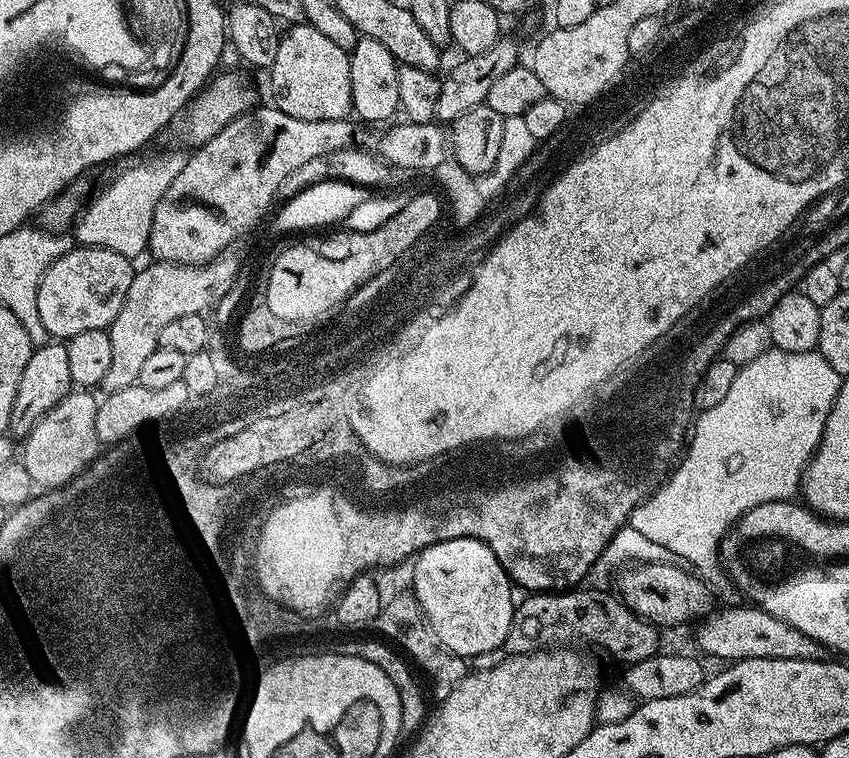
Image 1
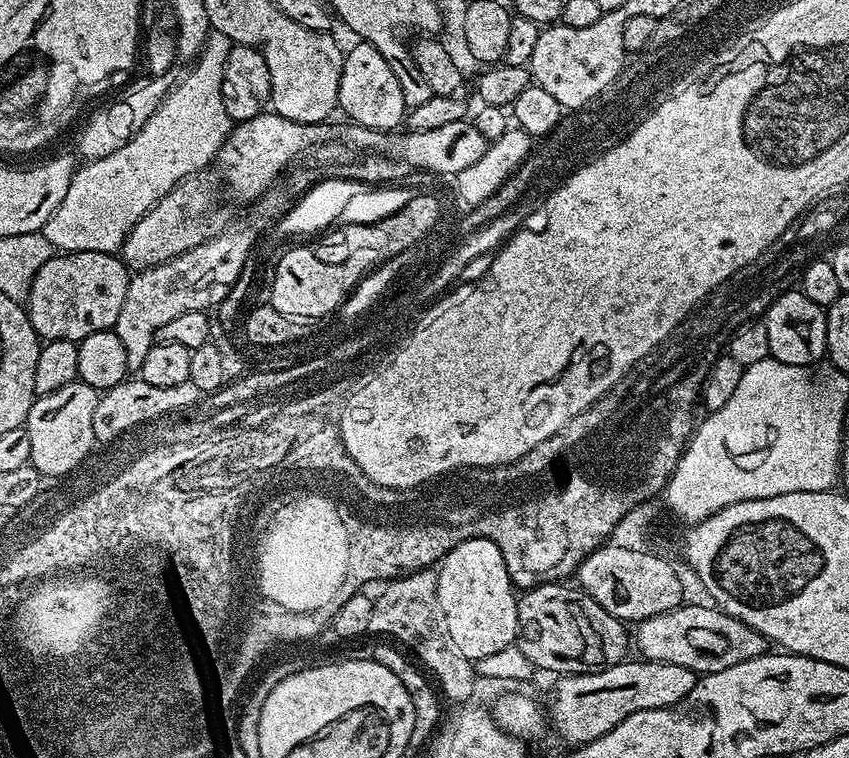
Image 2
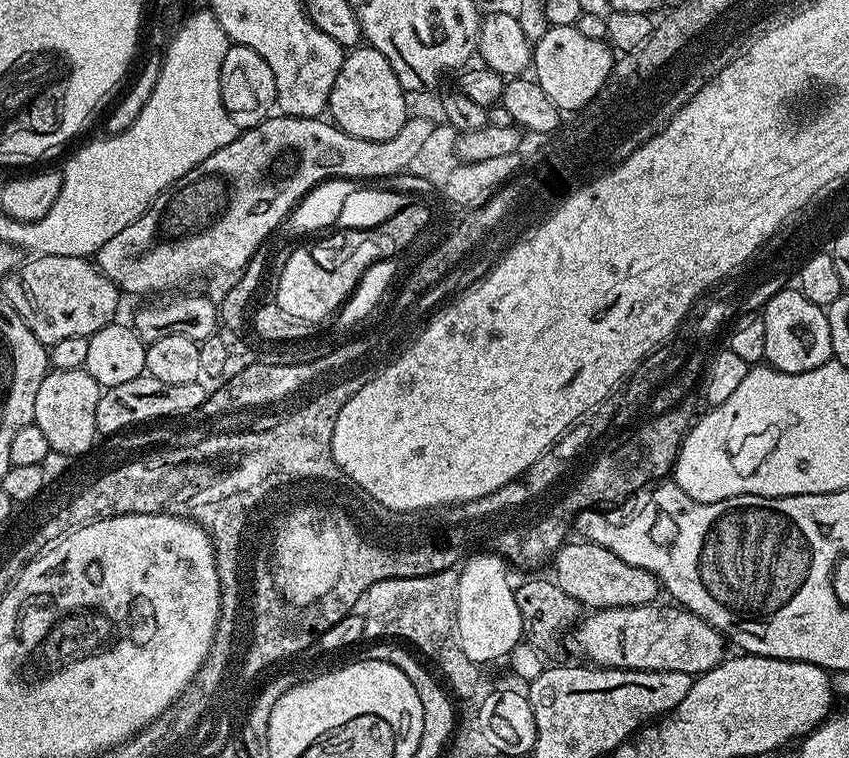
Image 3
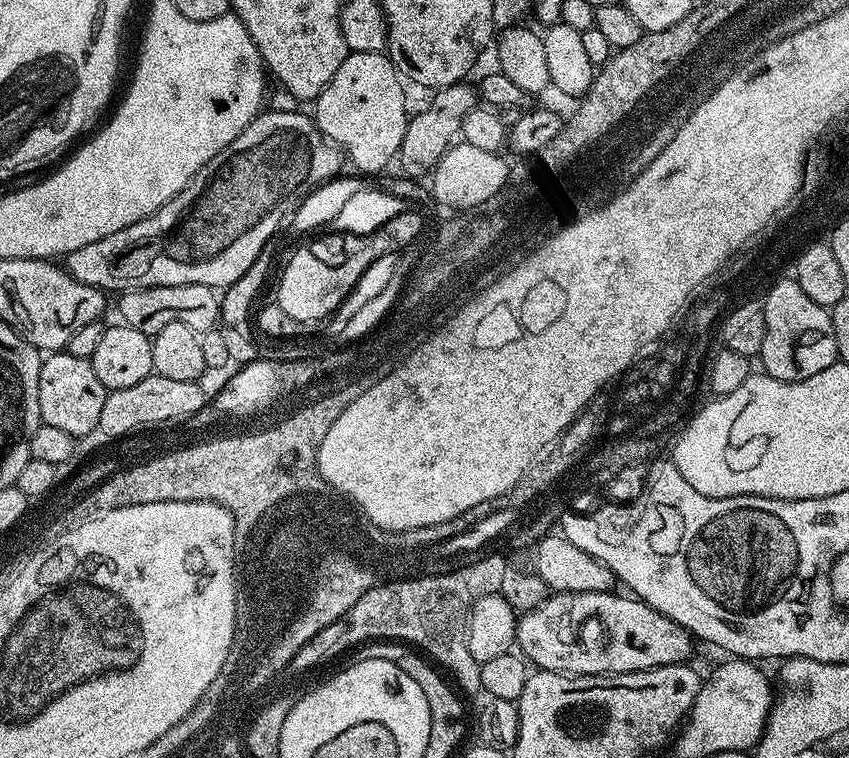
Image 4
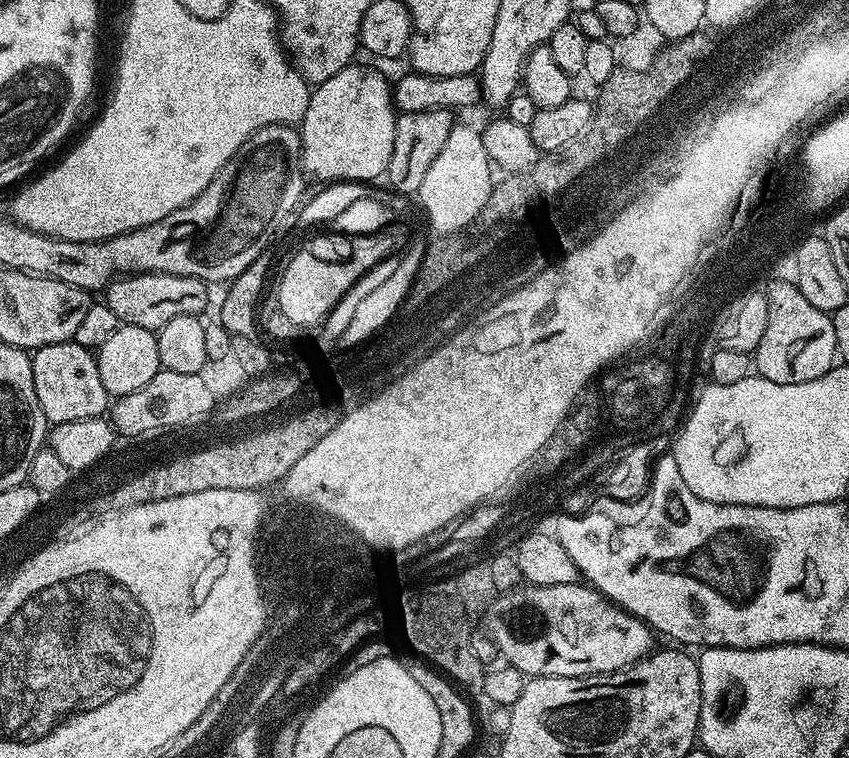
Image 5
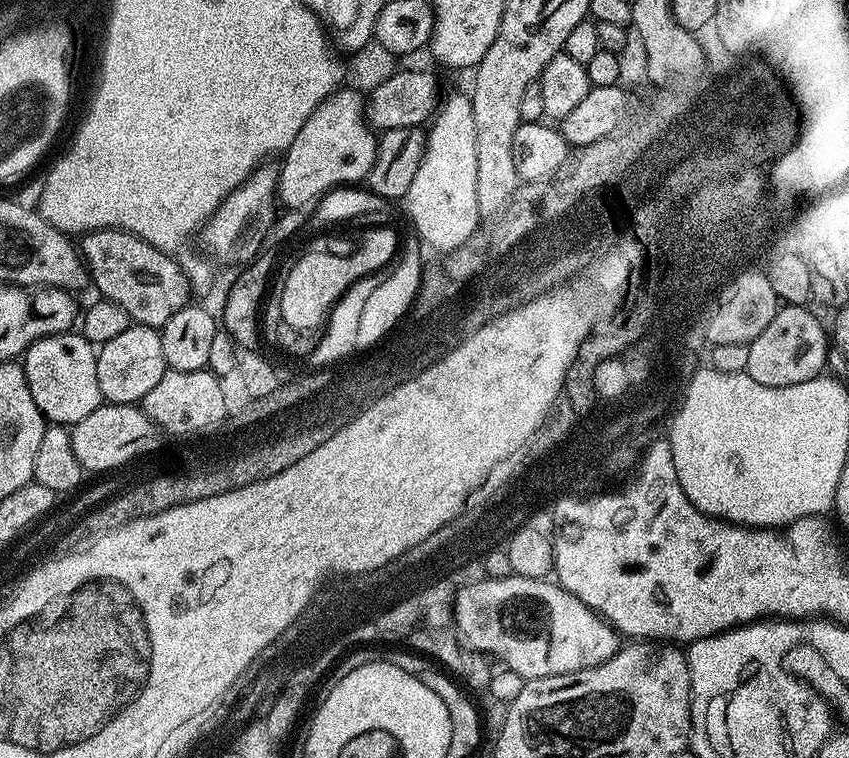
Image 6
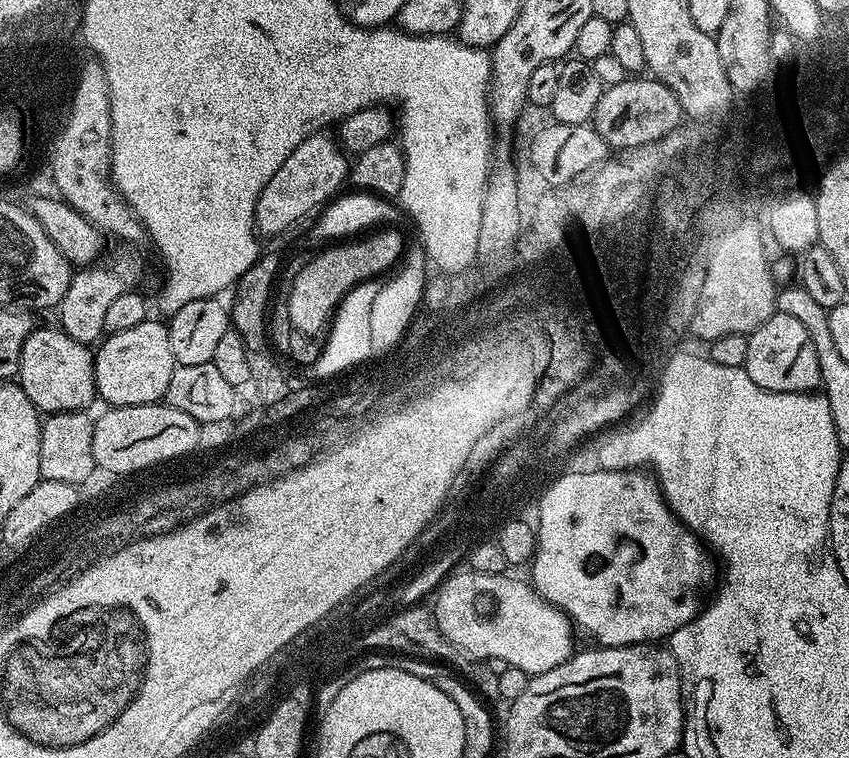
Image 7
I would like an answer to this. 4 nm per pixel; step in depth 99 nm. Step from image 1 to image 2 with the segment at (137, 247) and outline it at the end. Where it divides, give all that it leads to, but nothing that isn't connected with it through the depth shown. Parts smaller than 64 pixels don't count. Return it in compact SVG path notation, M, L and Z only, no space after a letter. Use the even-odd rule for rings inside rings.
M212 32L209 35L200 55L196 57L192 68L181 80L177 79L165 94L163 102L154 110L154 114L142 126L140 133L126 146L114 150L114 154L106 154L106 158L89 160L81 163L73 171L70 190L66 190L66 198L62 198L62 206L54 210L54 214L44 223L44 237L52 243L53 249L66 252L110 252L119 253L124 246L128 231L156 205L176 184L180 184L188 176L195 176L208 163L215 161L219 155L224 139L234 127L234 121L227 116L223 105L222 80L223 68L227 56L233 47L226 34Z

